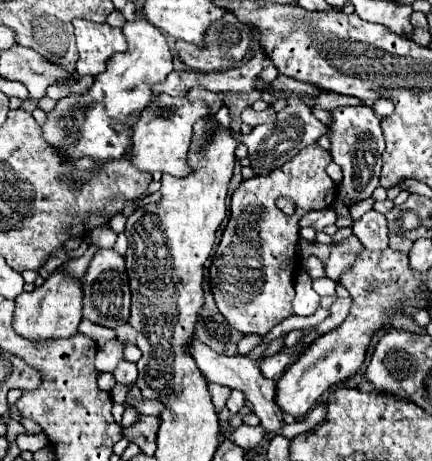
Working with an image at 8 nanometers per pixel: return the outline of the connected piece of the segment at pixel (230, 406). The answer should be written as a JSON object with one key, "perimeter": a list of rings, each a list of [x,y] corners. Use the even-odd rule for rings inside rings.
{"perimeter":[[[232,391],[232,395],[230,395],[230,399],[228,399],[228,403],[226,403],[226,407],[224,407],[222,413],[218,415],[218,417],[220,417],[220,423],[226,423],[232,415],[236,415],[236,413],[244,407],[244,401],[246,401],[246,397],[244,397],[242,391]]]}

